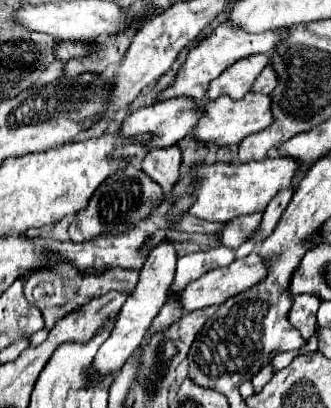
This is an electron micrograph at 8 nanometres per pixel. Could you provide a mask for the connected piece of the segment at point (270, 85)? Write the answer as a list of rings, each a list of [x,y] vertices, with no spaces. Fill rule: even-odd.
[[[266,66],[260,76],[254,80],[250,92],[258,92],[258,94],[270,94],[276,86],[276,74],[272,74],[272,68]]]

